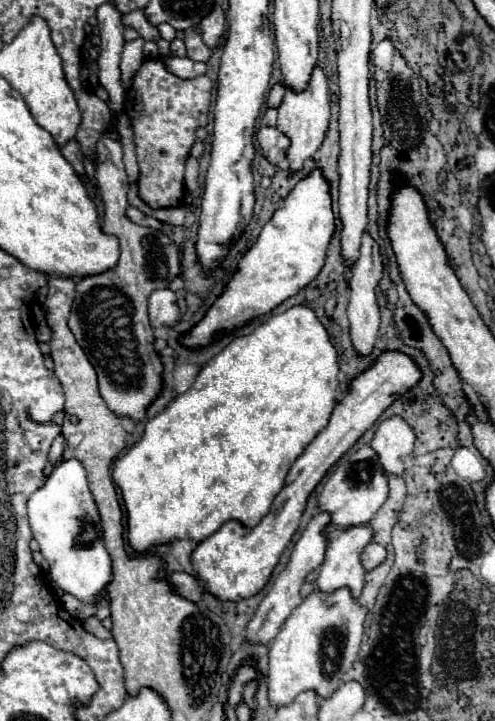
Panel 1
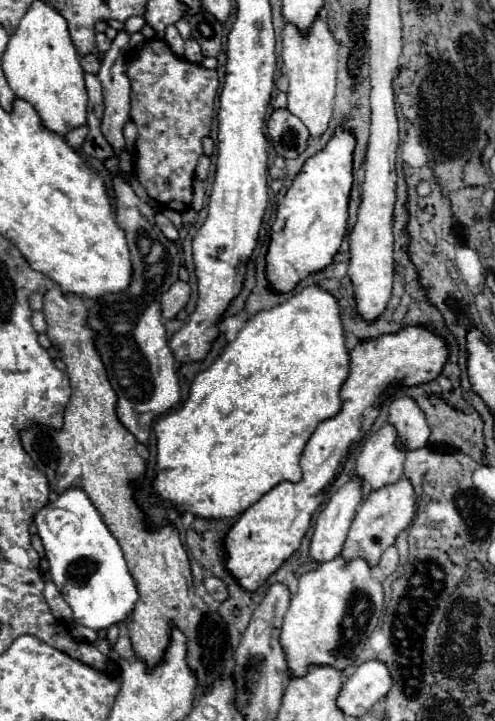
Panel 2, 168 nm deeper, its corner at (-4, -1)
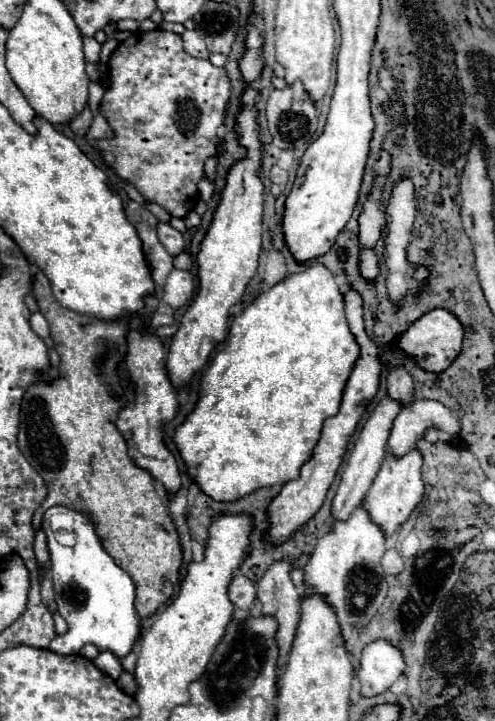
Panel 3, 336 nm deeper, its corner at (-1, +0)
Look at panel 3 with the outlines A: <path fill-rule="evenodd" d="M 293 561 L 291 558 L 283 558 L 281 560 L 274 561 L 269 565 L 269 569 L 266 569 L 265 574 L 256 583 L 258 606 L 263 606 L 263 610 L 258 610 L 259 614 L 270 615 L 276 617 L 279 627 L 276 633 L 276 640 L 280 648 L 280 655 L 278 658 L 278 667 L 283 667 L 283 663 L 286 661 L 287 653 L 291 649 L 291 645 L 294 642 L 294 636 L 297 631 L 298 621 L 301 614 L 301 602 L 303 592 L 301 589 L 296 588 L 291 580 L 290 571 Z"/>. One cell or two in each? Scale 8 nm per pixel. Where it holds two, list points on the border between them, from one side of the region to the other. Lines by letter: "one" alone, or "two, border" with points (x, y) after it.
A: one

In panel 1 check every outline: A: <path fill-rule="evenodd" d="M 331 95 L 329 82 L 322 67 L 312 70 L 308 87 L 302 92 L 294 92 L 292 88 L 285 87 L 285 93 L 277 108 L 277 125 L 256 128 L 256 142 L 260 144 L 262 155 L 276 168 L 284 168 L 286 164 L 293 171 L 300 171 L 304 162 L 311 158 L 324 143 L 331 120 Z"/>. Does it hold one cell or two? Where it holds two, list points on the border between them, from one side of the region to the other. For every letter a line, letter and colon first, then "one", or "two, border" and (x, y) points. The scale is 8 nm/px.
A: two, border (277, 125), (290, 141), (286, 152), (287, 163)

